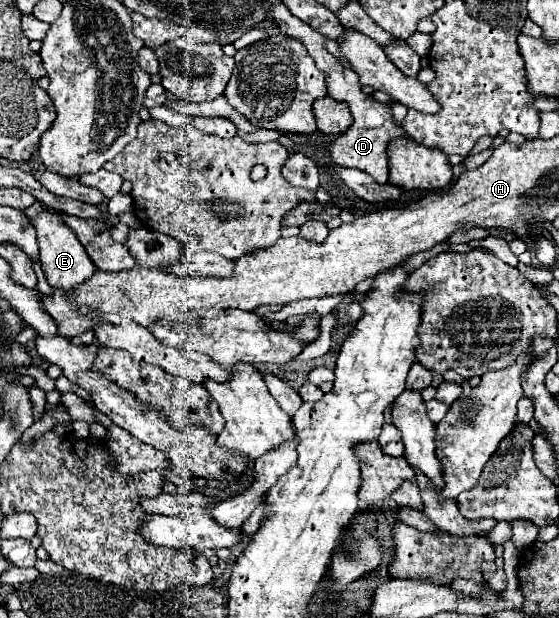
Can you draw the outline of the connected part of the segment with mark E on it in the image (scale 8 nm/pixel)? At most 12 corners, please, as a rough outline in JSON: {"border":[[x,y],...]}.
{"border":[[60,213],[30,219],[54,289],[72,293],[94,263]]}

